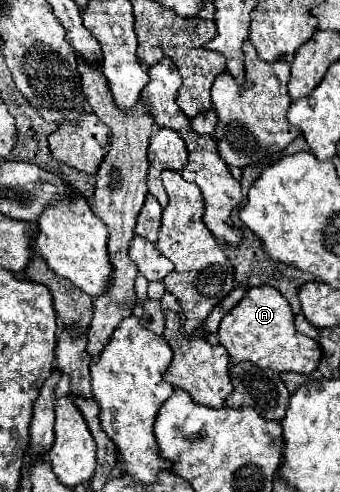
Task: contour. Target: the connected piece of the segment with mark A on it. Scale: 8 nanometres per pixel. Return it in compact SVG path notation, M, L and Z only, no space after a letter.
M255 286L245 292L241 302L221 320L219 342L227 348L231 362L249 360L261 368L281 372L299 372L309 376L321 362L321 346L295 330L295 316L279 290L273 286Z

